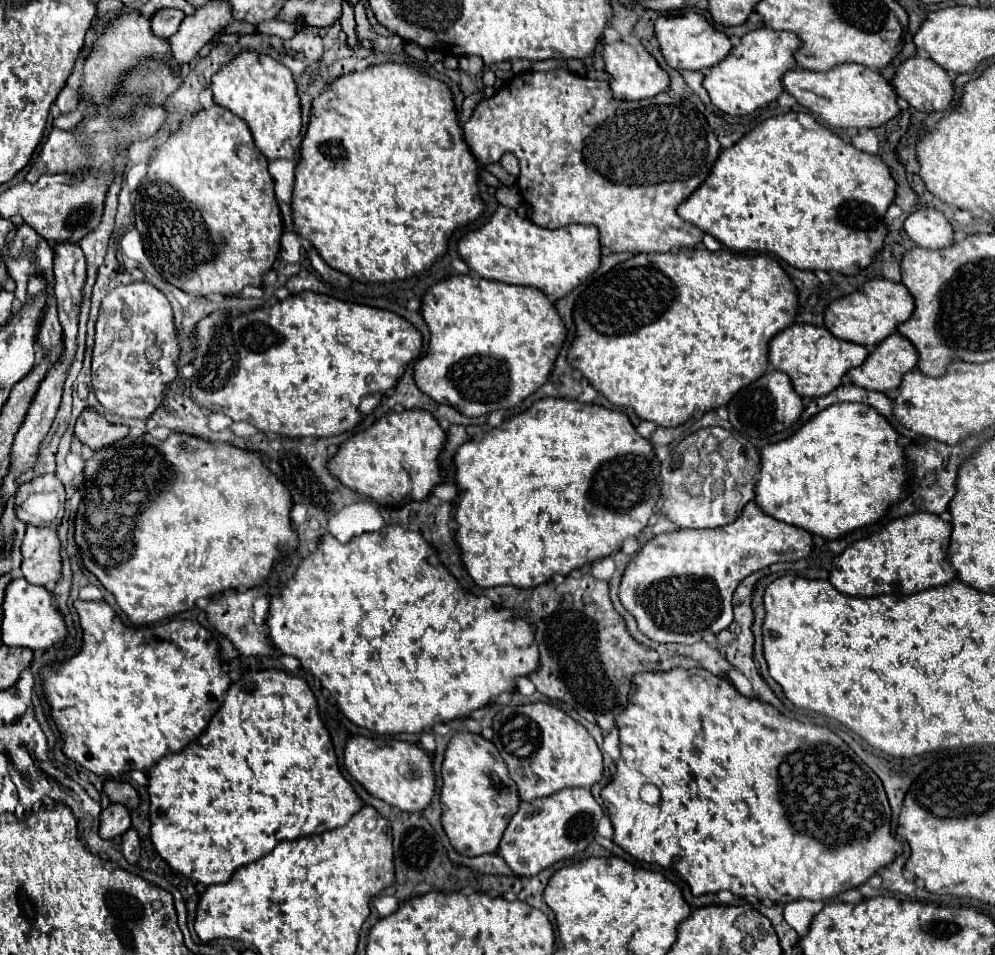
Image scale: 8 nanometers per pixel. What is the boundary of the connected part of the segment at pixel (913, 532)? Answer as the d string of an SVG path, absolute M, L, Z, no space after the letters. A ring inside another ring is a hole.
M914 513L908 517L892 519L878 533L858 539L856 543L848 545L838 557L834 557L832 569L830 569L830 583L844 595L860 595L860 597L864 595L874 597L882 593L906 595L906 593L918 593L930 587L950 583L952 579L956 579L956 573L952 571L946 559L948 543L950 543L950 523L944 523L934 513Z

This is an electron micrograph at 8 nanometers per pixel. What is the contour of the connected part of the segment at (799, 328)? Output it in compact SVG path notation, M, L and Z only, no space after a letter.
M794 323L780 331L768 345L768 361L774 369L786 373L792 381L792 387L802 397L820 397L834 391L848 369L864 363L868 349L844 339L834 337L828 329L816 327L810 323Z

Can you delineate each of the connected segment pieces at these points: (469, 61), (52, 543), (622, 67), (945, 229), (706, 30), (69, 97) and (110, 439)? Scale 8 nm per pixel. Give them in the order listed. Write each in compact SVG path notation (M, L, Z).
M468 55L468 57L460 57L458 59L458 69L468 73L468 75L478 75L482 69L484 69L484 63L480 57L474 57L474 55Z
M26 527L22 541L22 575L32 585L54 583L60 577L62 557L56 529Z
M626 41L606 43L602 49L602 57L604 57L604 71L610 75L610 89L616 99L638 101L638 99L654 97L668 89L670 79L666 71L660 69L656 59L642 45L630 45Z
M932 207L910 213L904 221L904 231L918 247L924 249L942 249L954 241L952 225L940 211Z
M688 11L682 15L672 15L672 17L658 17L654 23L654 35L660 43L662 55L666 59L666 63L672 69L690 69L690 71L706 71L710 67L714 67L716 63L720 63L720 59L724 59L728 55L728 51L732 49L730 39L726 37L726 33L714 29L702 15Z
M68 85L60 91L60 95L58 95L58 99L56 99L56 107L58 107L60 113L70 113L70 111L74 111L74 109L78 107L78 103L80 103L80 99L78 99L76 91L74 91L72 87L68 87Z
M86 407L80 413L80 417L76 419L74 435L82 443L86 443L90 449L96 449L96 447L104 447L108 443L114 443L120 437L126 437L128 435L128 427L126 425L108 423L96 409Z

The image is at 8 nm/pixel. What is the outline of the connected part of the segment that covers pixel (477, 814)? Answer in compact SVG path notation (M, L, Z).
M468 731L454 733L446 747L440 801L446 807L446 811L442 811L444 833L448 835L450 845L466 857L496 853L508 819L512 819L520 803L518 787L510 779L496 747L482 735Z

